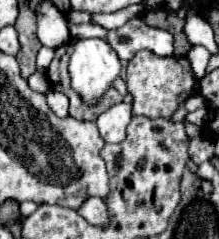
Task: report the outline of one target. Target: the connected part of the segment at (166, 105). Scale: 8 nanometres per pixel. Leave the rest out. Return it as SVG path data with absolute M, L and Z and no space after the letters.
M139 51L127 67L127 89L133 95L133 115L171 119L173 113L197 91L197 79L186 56L159 57L151 51Z

